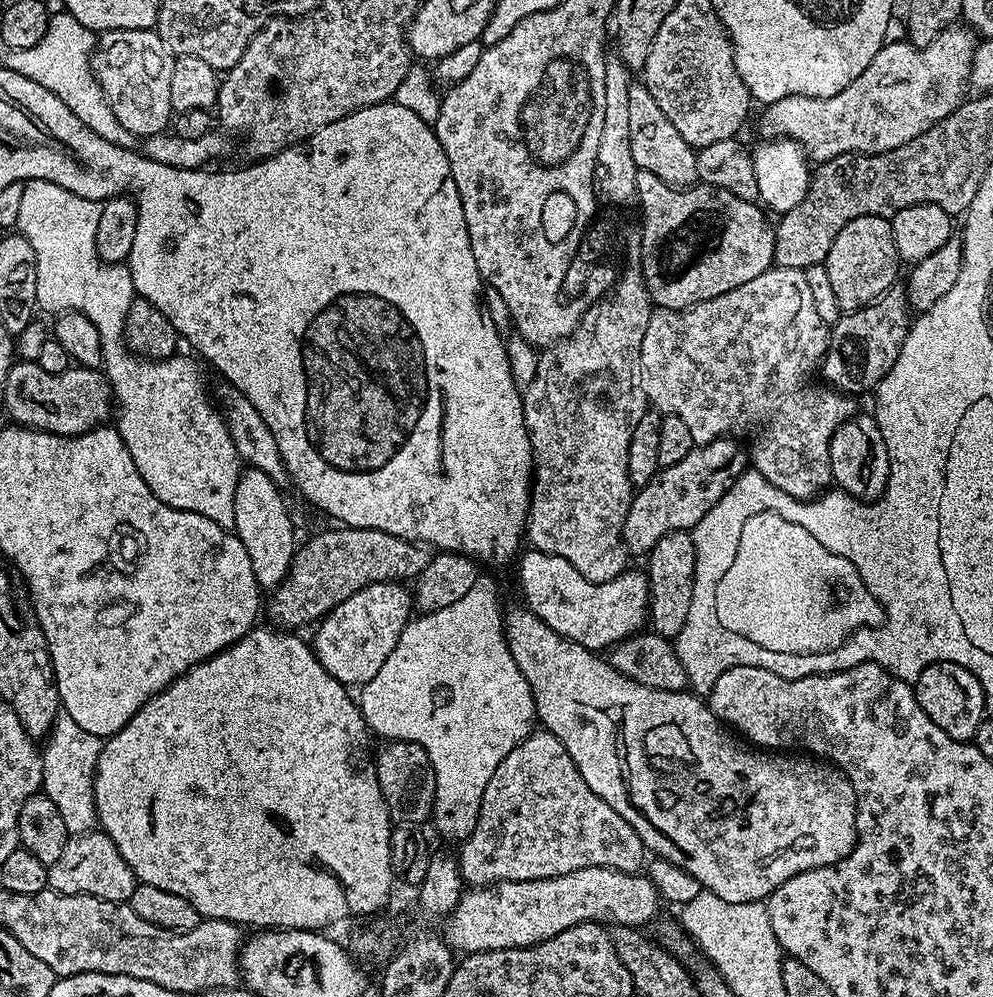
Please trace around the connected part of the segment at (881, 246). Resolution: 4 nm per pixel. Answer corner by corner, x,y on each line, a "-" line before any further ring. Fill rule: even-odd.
863,216
854,218
838,230
834,246
825,258
826,274
830,274
830,283
838,297
838,306
844,312
855,312
857,308
866,308
876,301
886,289
897,283
902,261
894,246
894,234
891,223
882,216

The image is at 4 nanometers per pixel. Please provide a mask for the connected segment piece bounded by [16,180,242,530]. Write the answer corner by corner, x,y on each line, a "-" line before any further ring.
30,180
24,184
16,228
19,235
25,236
30,246
34,246
37,305
53,314
82,312
98,330
103,352
102,371
108,377
118,405
114,427
122,442
126,442
126,450
130,450
130,458
134,458
134,466
138,466
138,474
142,474
142,482
150,486
154,498
171,508
202,514
202,518
210,518
210,522
218,522
223,528
235,529
234,490
242,471
242,461
234,450
221,409
210,399
209,389
208,392
204,389
201,365
195,359
187,360
183,354
177,354
169,360
146,360
133,354
125,344
124,327
128,308
137,299
136,287
127,263
107,264
97,257
99,217
100,204
87,200
83,194
70,194
70,190
62,190
62,186
45,180

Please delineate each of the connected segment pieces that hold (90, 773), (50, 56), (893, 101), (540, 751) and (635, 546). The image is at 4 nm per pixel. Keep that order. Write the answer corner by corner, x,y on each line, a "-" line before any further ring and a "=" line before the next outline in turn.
63,712
56,717
55,726
48,734
41,751
43,758
43,795
54,802
61,811
69,835
91,832
99,823
97,818
96,795
93,792
98,758
104,748
103,737
87,733
74,718
=
65,11
49,15
46,34
42,36
42,42
38,42
38,46
29,46
27,50
9,51
6,66
22,74
22,78
30,78
30,82
46,86
46,90
58,94
58,98
62,98
62,102
66,102
70,110
80,112
80,100
104,100
100,83
92,75
92,53
97,45
97,33
91,32
89,28
82,28
78,18
=
953,26
947,28
942,34
938,34
938,38
934,38
934,42
930,42
924,48
916,48
913,44
907,42
903,44
885,44
883,48
878,50
878,54
874,54
874,62
870,62
870,66
866,66
866,70
862,70
862,74
858,74
858,78
854,78
854,82
850,82
850,86
846,86
846,90
838,90
838,94
827,96
826,98
814,98
813,96
787,96
773,104
763,105
762,111
764,111
764,113
760,116
760,132
764,136
761,137
793,140
794,143
800,145
800,147
804,149
805,156
812,162
823,162
830,158
838,158
838,154
850,154
851,152
873,156
879,152
894,150
898,146
902,146
906,142
918,138
918,134
930,130
930,126
942,122
942,118
954,114
954,110
958,110
958,106
964,103
970,92
972,63
974,62
974,54
976,53
977,47
977,33
973,32
972,29
967,26
=
536,730
518,746
514,746
514,750
510,750
510,754
506,754
506,758
502,758
502,762
498,762
498,770
494,770
490,782
486,782
486,790
482,794
480,812
476,815
476,825
472,835
459,845
458,859
460,861
460,875
464,877
465,885
487,886
499,884
501,880
554,878
562,874
570,874
574,870
582,870
586,866
606,866
623,872
639,873
646,864
646,849
642,838
638,838
634,826
630,826
630,822
626,822
626,818
622,818
618,814
618,810
614,810
614,806
608,806
606,802
602,802
602,798
598,794
594,794
594,790
590,786
586,786
582,774
578,774
578,766
574,766
574,758
570,758
570,754
566,754
566,746
562,746
562,742
558,742
558,738
554,738
554,734
=
721,438
709,444
693,446
690,454
682,458
682,462
674,462
674,466
661,468
646,487
639,489
633,495
630,510
626,514
626,522
622,526
624,547
629,553
646,554
656,545
658,538
671,532
691,530
698,522
702,522
704,515
712,509
712,504
718,502
718,498
722,498
722,494
726,494
726,490
730,490
730,486
734,486
736,479
749,467
750,456
745,445
743,448
734,441
735,439
732,438

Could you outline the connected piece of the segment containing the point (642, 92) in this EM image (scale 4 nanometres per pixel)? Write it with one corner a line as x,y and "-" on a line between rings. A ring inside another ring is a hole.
633,82
630,87
630,151
641,172
655,174
671,188
690,188
698,181
697,149
690,147
686,138
674,130
674,122
666,118
662,106
654,102
650,90
642,82

